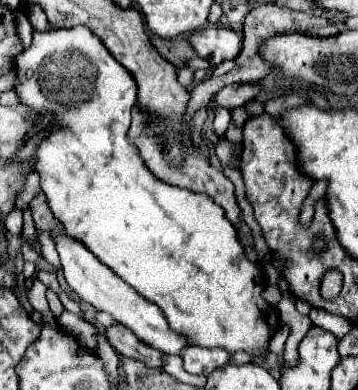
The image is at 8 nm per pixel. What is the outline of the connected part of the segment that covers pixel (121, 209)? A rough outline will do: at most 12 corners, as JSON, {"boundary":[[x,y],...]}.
{"boundary":[[34,30],[20,102],[54,216],[192,344],[256,356],[266,280],[128,140],[132,74]]}

